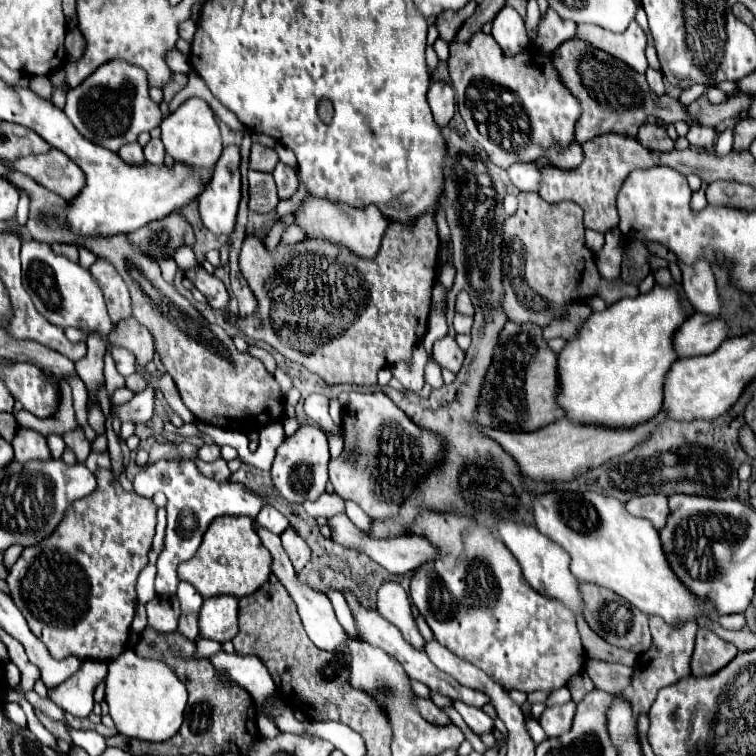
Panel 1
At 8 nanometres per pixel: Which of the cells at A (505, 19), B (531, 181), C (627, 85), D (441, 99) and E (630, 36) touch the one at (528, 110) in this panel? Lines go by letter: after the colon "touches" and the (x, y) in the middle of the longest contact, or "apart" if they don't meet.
A: touches (502, 50)
B: touches (520, 161)
C: touches (570, 93)
D: touches (455, 95)
E: apart

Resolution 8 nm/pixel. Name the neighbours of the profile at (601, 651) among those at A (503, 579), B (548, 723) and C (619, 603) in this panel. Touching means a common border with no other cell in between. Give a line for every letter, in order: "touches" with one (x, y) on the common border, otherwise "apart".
A: touches (581, 639)
B: apart
C: touches (607, 641)

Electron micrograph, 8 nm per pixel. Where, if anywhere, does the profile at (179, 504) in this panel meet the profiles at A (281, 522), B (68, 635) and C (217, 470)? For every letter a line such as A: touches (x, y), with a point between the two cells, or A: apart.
A: touches (260, 510)
B: touches (142, 496)
C: touches (207, 475)

